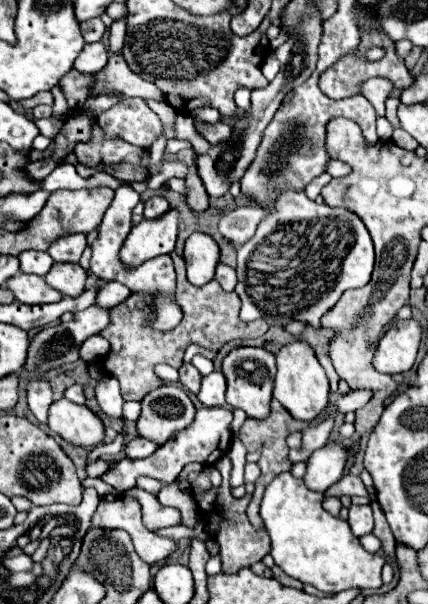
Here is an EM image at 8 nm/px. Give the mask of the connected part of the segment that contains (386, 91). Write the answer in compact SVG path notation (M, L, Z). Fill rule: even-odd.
M372 78L364 82L362 94L370 100L370 104L376 108L378 116L384 116L384 100L390 96L392 92L392 82L384 80L384 78Z

